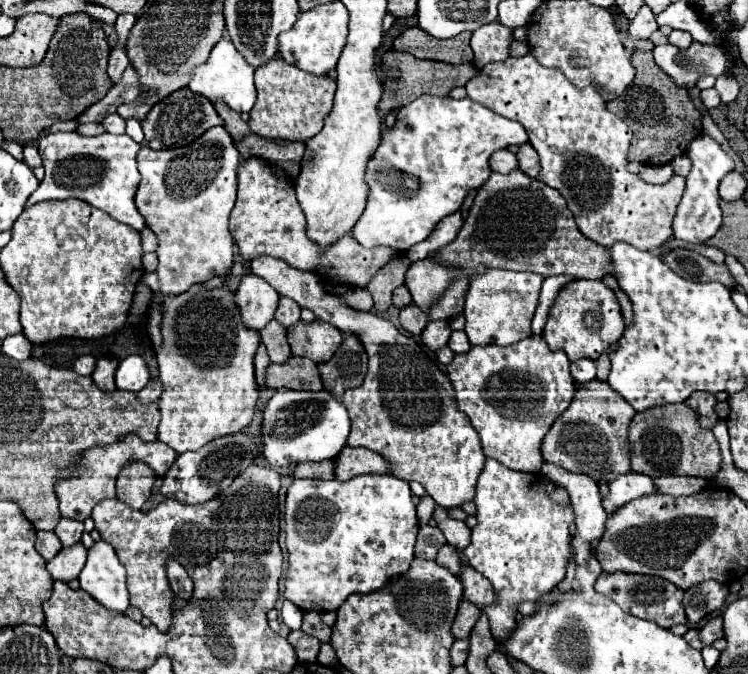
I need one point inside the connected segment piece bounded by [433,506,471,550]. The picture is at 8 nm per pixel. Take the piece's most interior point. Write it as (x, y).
(457, 534)

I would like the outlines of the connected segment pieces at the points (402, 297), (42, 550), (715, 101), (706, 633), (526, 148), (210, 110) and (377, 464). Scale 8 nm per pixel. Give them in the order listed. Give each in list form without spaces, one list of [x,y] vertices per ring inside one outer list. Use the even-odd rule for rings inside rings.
[[[399,286],[395,292],[393,292],[393,304],[397,308],[403,308],[403,306],[409,306],[413,300],[411,300],[411,294],[407,290],[407,286]]]
[[[37,532],[35,550],[43,556],[45,562],[49,562],[51,558],[55,558],[61,548],[63,548],[63,546],[61,546],[59,538],[55,536],[55,532]]]
[[[709,88],[709,90],[701,90],[701,100],[703,104],[711,110],[711,108],[717,108],[721,104],[721,96],[715,88]]]
[[[711,618],[703,628],[699,628],[699,640],[703,644],[713,644],[713,640],[723,636],[723,622],[721,618]]]
[[[521,144],[517,148],[517,160],[519,160],[519,168],[527,176],[537,178],[537,174],[539,174],[539,158],[537,158],[537,152],[529,144]]]
[[[181,88],[161,102],[155,104],[155,110],[149,110],[145,120],[141,122],[145,132],[145,142],[151,150],[163,150],[163,148],[177,148],[191,144],[195,138],[199,138],[205,130],[211,126],[223,124],[219,114],[215,112],[211,102],[205,102],[205,98],[199,98],[199,94],[193,94],[189,88]]]
[[[345,446],[337,456],[337,476],[335,478],[353,478],[357,474],[391,474],[389,462],[371,450]]]

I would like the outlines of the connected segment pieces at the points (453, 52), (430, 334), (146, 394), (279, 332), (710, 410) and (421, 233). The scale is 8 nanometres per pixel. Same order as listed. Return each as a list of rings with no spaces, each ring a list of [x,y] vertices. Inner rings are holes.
[[[413,26],[395,38],[393,48],[401,50],[401,52],[409,52],[409,54],[413,54],[417,58],[425,58],[425,60],[465,64],[465,62],[473,62],[469,38],[471,38],[471,32],[459,34],[451,40],[439,40],[439,38],[429,36],[419,26]]]
[[[431,320],[423,334],[421,334],[421,340],[431,348],[431,350],[439,350],[447,344],[451,336],[451,328],[449,328],[449,322],[447,320]]]
[[[151,380],[143,390],[137,392],[137,400],[139,402],[155,402],[161,396],[161,382],[159,380]]]
[[[275,318],[259,332],[261,336],[261,342],[267,346],[267,352],[269,352],[269,358],[271,362],[277,362],[277,364],[283,364],[289,360],[291,356],[291,348],[289,348],[289,342],[287,342],[287,328],[281,326]]]
[[[693,392],[687,398],[687,404],[691,408],[695,408],[695,412],[699,412],[699,420],[705,428],[713,428],[713,422],[717,422],[717,414],[715,414],[715,396],[711,392]]]
[[[431,94],[419,96],[411,104],[399,108],[397,124],[383,132],[381,148],[377,148],[377,154],[369,160],[365,180],[369,182],[371,192],[367,208],[353,228],[355,240],[367,248],[391,246],[395,250],[409,250],[417,242],[425,240],[441,218],[457,212],[471,188],[479,188],[489,178],[489,156],[495,150],[519,146],[521,142],[527,142],[527,134],[519,122],[499,116],[471,98],[455,100]]]

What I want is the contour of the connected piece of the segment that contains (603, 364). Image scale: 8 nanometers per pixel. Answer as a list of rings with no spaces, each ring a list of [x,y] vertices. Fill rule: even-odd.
[[[611,344],[611,346],[597,358],[597,378],[599,378],[601,382],[607,382],[607,376],[609,376],[609,370],[611,370],[609,354],[613,352],[613,346],[617,346],[617,344]]]

